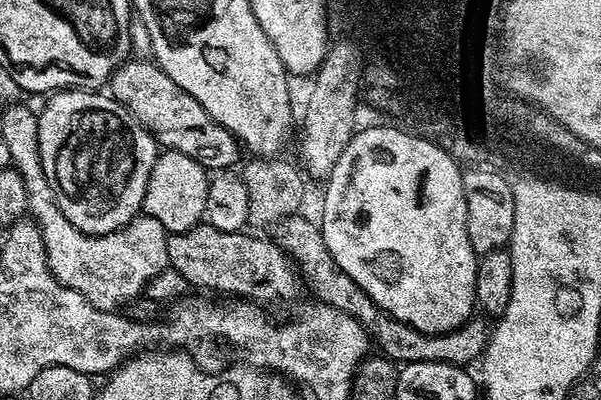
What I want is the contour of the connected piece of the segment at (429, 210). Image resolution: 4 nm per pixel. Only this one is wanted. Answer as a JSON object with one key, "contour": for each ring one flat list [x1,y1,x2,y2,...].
{"contour":[[398,131,369,132,368,137,354,139,354,144,347,149,346,155,340,155,326,185,326,196,322,199,322,219,320,218,324,245,328,245,328,253,332,253,336,265,340,265,340,269,344,269,344,273,348,273,348,277,352,277,352,281,356,281,356,285,360,285,360,289,364,289,364,293,368,293,368,297,372,297,372,301,376,301,376,305,384,309,384,313,396,317,396,321,404,321,404,325,425,335,443,335,455,331,475,314,474,294,479,256,472,249,472,241,468,241,466,215,462,212,462,187,458,187,458,171,454,171,454,163,450,163,450,159,446,159,442,151,434,151,430,143,406,139,406,135,398,135]]}

